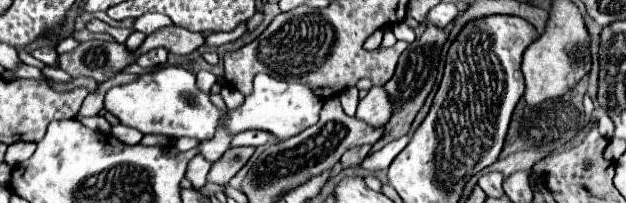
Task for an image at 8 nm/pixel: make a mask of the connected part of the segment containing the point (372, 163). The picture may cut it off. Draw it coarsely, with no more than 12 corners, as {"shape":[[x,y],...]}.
{"shape":[[410,138],[386,144],[370,154],[360,166],[366,170],[386,170],[406,148]]}

